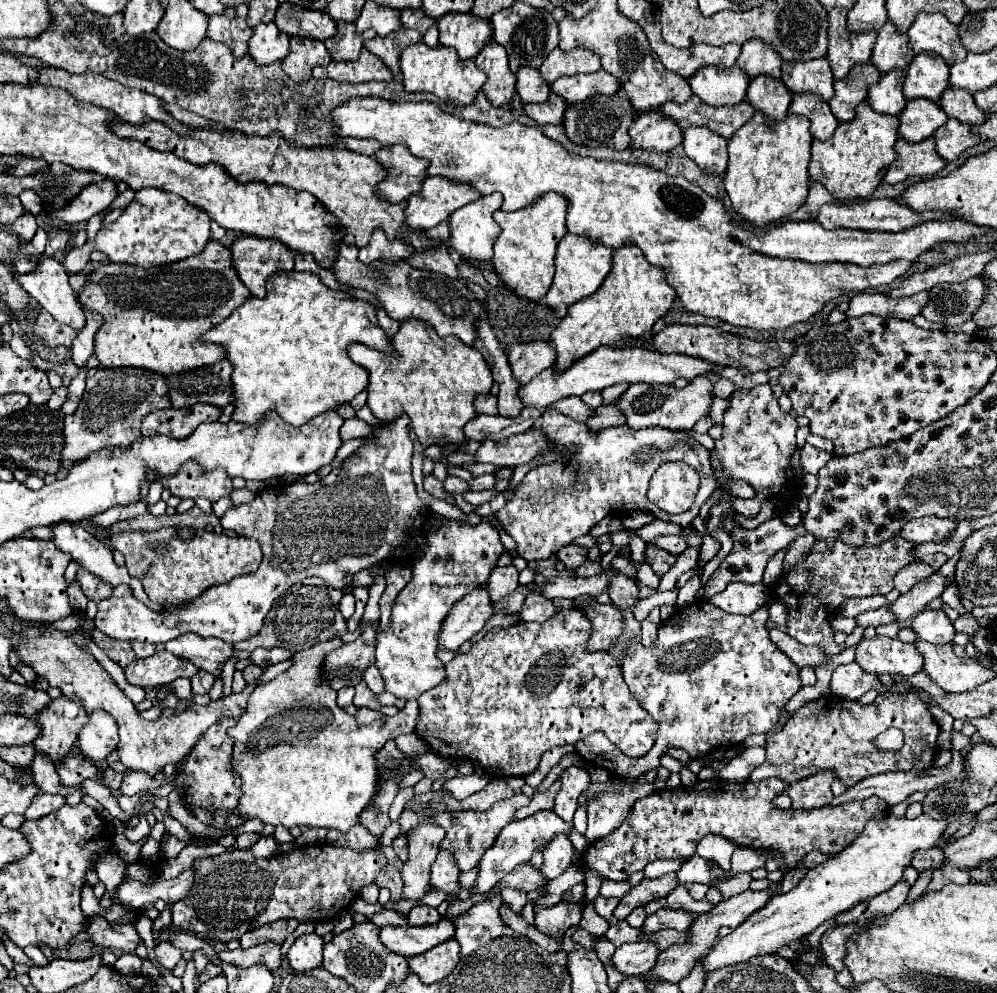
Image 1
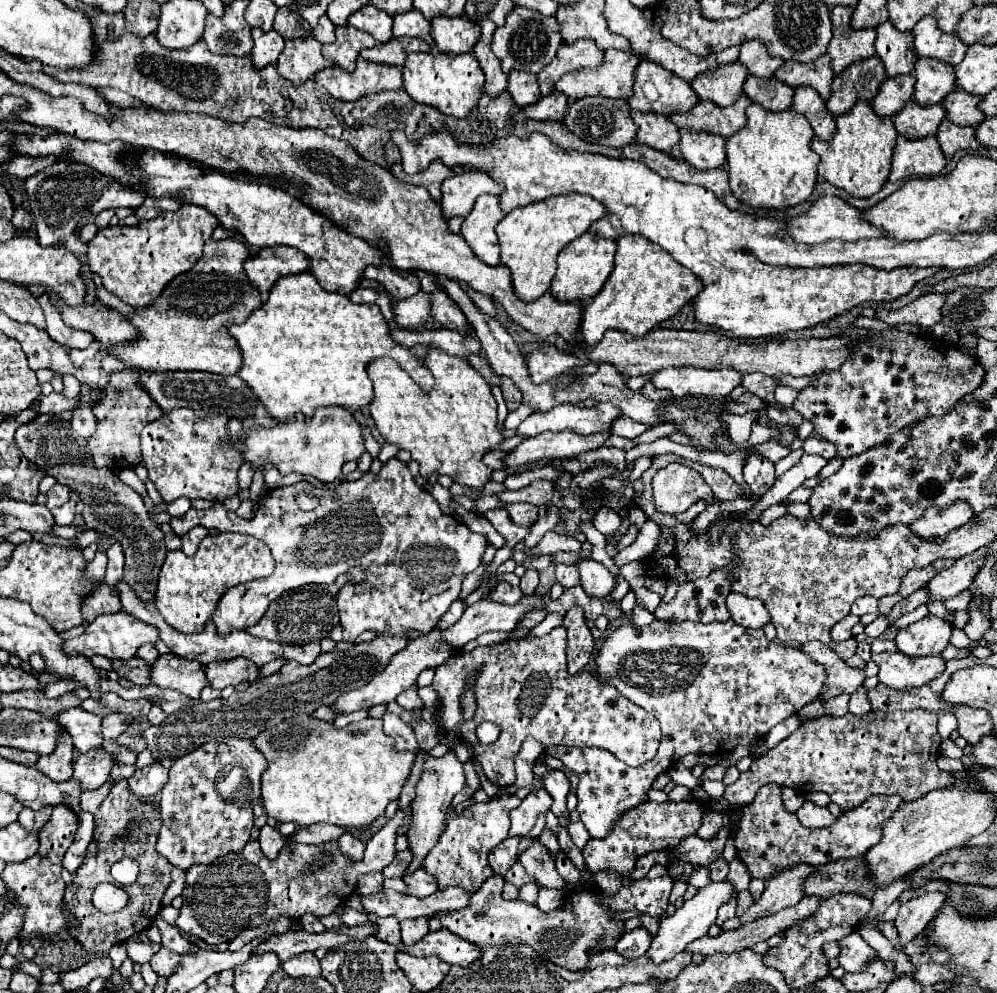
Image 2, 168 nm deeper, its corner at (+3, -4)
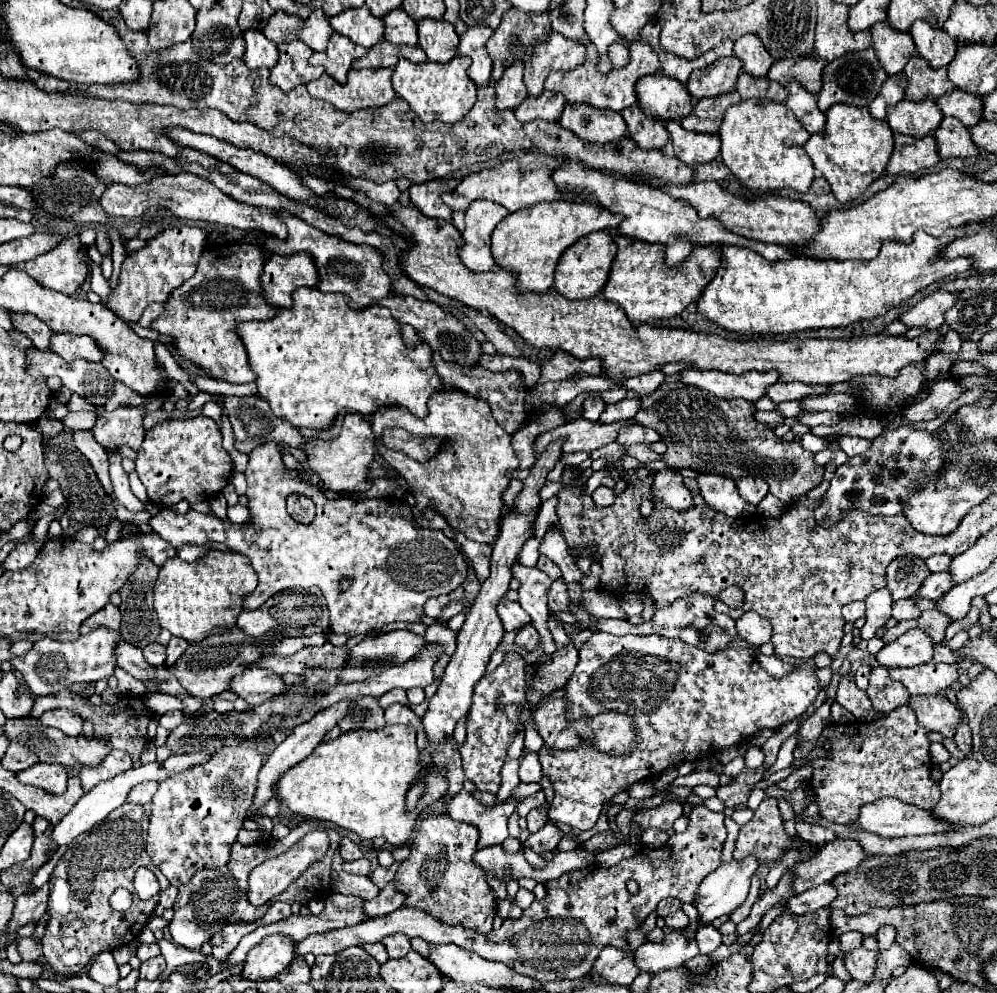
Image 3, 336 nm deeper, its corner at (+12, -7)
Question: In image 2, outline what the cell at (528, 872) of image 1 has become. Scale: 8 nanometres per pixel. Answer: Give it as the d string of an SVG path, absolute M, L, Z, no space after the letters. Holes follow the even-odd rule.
M534 842L526 852L520 854L518 860L524 866L526 874L532 876L538 886L564 888L566 882L558 876L556 868L554 868L554 858L550 856L550 852L540 842Z

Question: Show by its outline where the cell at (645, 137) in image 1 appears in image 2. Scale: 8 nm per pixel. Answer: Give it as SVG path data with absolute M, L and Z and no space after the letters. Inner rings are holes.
M632 112L632 120L638 124L638 134L636 142L646 144L654 150L660 152L670 152L678 144L678 128L672 124L666 116L662 114L642 114L642 112Z

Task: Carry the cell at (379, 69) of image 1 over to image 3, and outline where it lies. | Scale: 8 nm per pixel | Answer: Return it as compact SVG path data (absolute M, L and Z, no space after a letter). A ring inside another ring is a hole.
M351 69L347 73L345 85L339 85L329 75L321 75L319 79L307 83L307 91L311 97L333 103L339 111L345 111L345 113L353 113L357 109L369 109L369 107L377 109L395 99L395 91L391 87L391 75L393 75L393 69L359 69L359 71Z

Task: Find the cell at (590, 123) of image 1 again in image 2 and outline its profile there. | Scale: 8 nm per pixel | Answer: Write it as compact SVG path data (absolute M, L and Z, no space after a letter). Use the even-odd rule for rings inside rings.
M586 96L576 102L570 102L564 116L564 124L570 132L576 132L576 136L584 138L586 142L610 146L610 148L624 148L632 144L636 136L636 124L630 118L630 106L624 98L610 100L610 98L600 98L600 96Z

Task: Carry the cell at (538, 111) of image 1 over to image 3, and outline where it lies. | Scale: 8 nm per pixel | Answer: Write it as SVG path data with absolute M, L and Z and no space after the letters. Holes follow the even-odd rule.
M543 91L537 97L527 95L525 101L515 109L515 117L519 121L535 121L535 119L557 121L559 115L563 113L563 107L565 107L565 97L563 95Z

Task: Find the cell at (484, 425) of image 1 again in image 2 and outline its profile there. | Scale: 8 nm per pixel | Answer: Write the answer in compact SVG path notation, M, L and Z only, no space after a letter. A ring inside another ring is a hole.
M558 404L548 412L530 414L516 430L518 436L538 436L540 432L572 430L580 434L596 434L610 428L610 422L620 416L620 408L614 404L596 404L592 408L580 408L576 404Z

